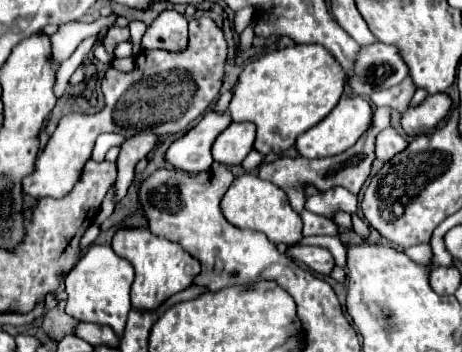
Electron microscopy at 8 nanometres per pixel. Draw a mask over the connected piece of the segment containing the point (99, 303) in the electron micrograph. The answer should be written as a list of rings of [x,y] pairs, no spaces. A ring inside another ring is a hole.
[[[90,245],[82,259],[66,275],[66,313],[82,323],[110,325],[116,335],[124,333],[126,317],[130,311],[130,287],[134,269],[120,259],[108,245]]]

